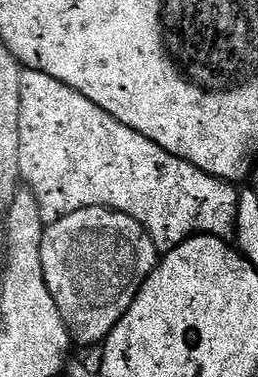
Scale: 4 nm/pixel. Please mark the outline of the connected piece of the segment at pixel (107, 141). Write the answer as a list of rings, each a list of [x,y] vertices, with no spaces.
[[[23,71],[20,86],[20,170],[25,187],[40,206],[43,225],[54,224],[61,216],[76,210],[100,206],[136,218],[160,250],[180,246],[191,236],[230,238],[235,235],[239,189],[231,181],[216,178],[164,151],[159,144],[100,110],[84,94],[48,74]]]

